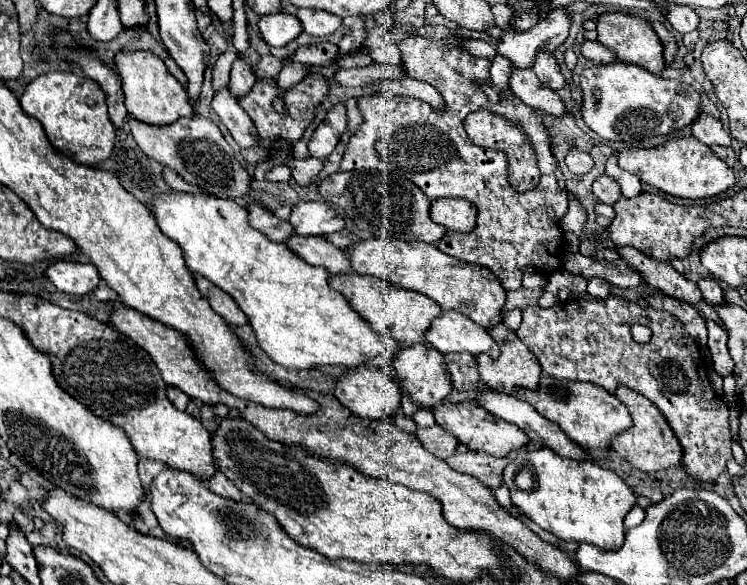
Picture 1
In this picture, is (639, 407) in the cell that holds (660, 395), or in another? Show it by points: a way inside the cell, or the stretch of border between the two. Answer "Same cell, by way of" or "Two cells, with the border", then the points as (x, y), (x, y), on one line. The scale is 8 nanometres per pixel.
Two cells, with the border (615, 394), (619, 385), (626, 385), (629, 389), (644, 395), (659, 408), (659, 411), (663, 413), (675, 433)

